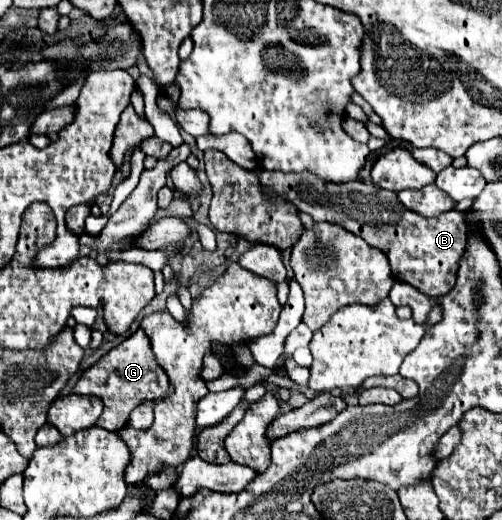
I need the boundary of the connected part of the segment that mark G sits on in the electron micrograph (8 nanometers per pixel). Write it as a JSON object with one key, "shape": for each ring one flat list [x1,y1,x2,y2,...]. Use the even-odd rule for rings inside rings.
{"shape":[[137,329,131,337,127,337,123,343,113,347,109,353,105,353,93,367,89,367,77,385,73,387,75,395,93,395,103,401,103,413,97,419,97,427,103,427,107,431,119,431,125,427,129,413,145,403,145,401,159,401,169,391,169,377,165,371,157,365,151,343,145,335,145,331]]}

